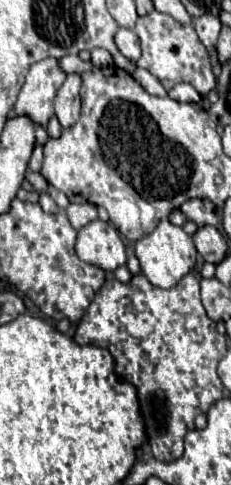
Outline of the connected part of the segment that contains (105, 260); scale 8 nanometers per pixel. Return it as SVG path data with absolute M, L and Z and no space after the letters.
M94 220L78 230L76 254L80 260L100 266L106 272L114 272L118 266L126 264L126 248L110 222Z

